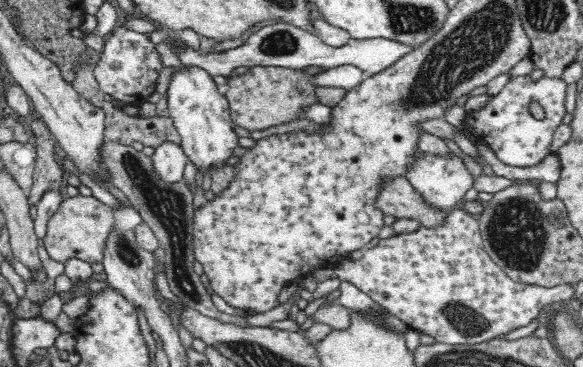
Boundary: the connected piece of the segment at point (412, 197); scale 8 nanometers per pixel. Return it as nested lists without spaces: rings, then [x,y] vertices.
[[[404,175],[383,179],[375,198],[375,205],[384,215],[390,214],[396,219],[418,219],[424,227],[437,225],[446,216],[423,204],[422,198]]]

